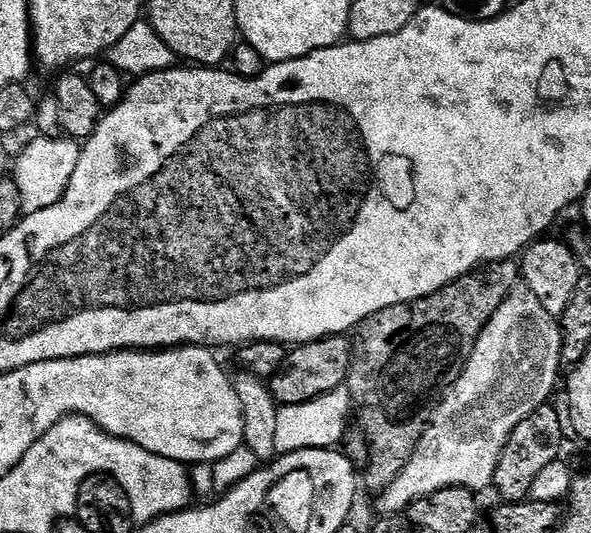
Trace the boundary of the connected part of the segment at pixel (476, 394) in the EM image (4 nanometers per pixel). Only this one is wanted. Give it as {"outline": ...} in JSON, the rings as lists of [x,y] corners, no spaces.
{"outline":[[[523,284],[517,285],[512,295],[502,304],[502,308],[498,308],[498,312],[494,312],[494,316],[486,324],[482,336],[478,336],[478,344],[474,348],[466,368],[460,373],[460,378],[448,389],[448,393],[440,399],[440,404],[432,414],[432,421],[428,423],[426,432],[422,436],[414,456],[410,456],[404,471],[379,495],[381,510],[379,513],[384,516],[399,515],[401,512],[407,511],[408,507],[414,505],[418,500],[422,500],[442,488],[450,488],[451,486],[464,486],[467,490],[473,492],[481,492],[480,490],[486,488],[488,490],[493,485],[495,469],[498,468],[499,458],[502,456],[503,449],[506,448],[507,441],[510,440],[511,433],[514,432],[518,424],[522,423],[522,420],[526,419],[526,416],[533,414],[539,406],[545,405],[551,399],[548,397],[551,396],[552,389],[555,388],[556,381],[560,378],[560,373],[562,373],[562,367],[560,364],[559,321],[550,312],[546,312],[546,308],[542,308],[542,303],[538,300],[538,296],[534,296],[534,292],[528,290],[527,286]]]}

